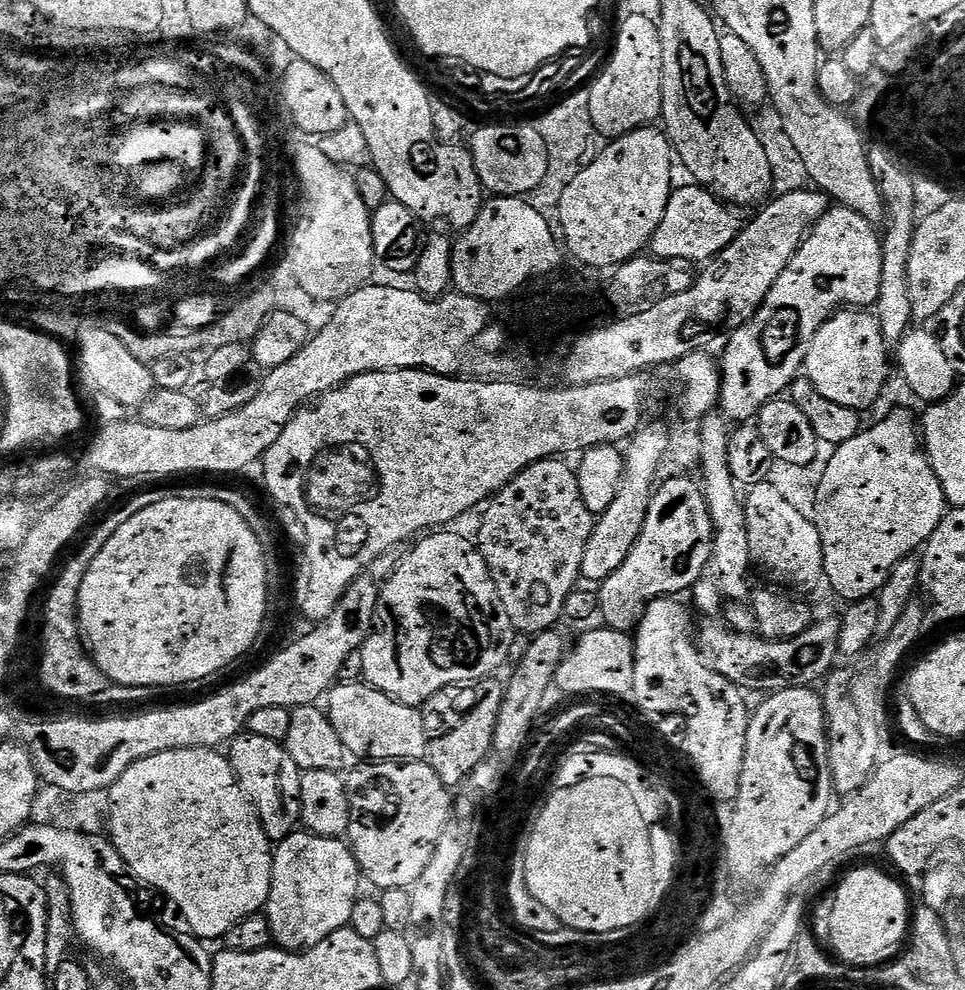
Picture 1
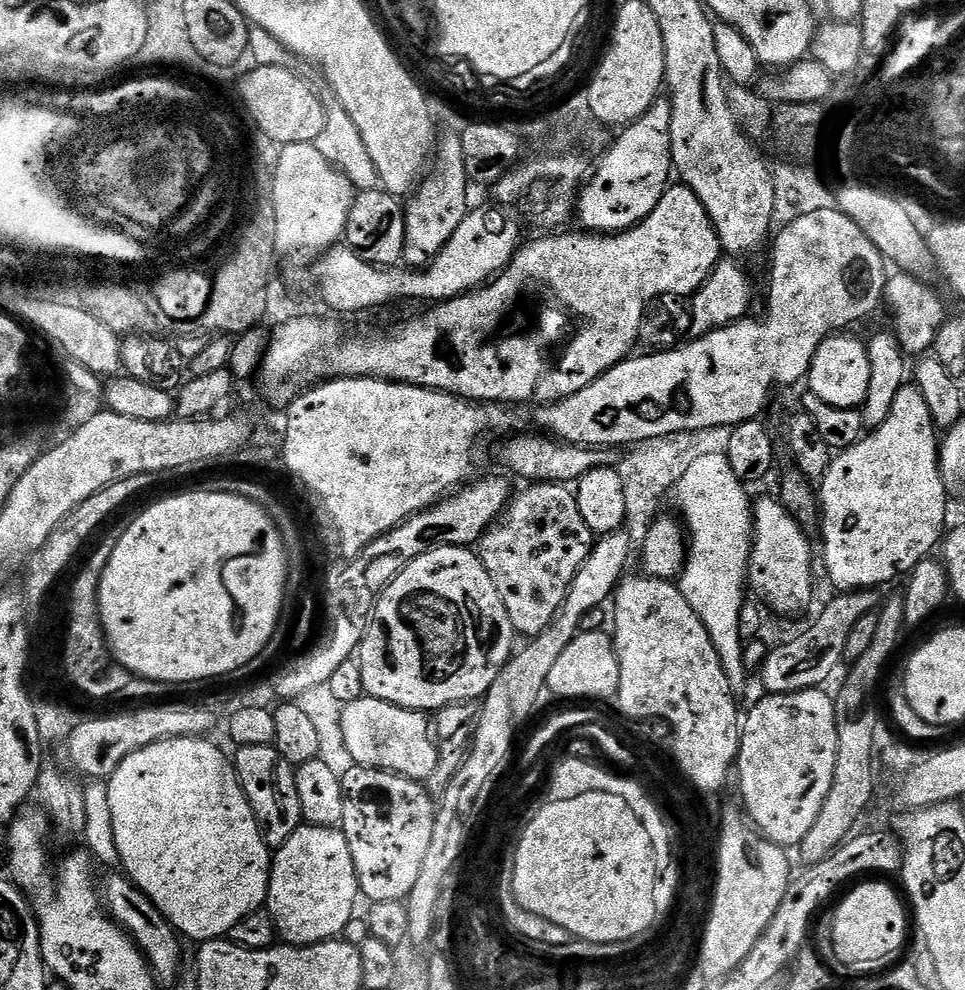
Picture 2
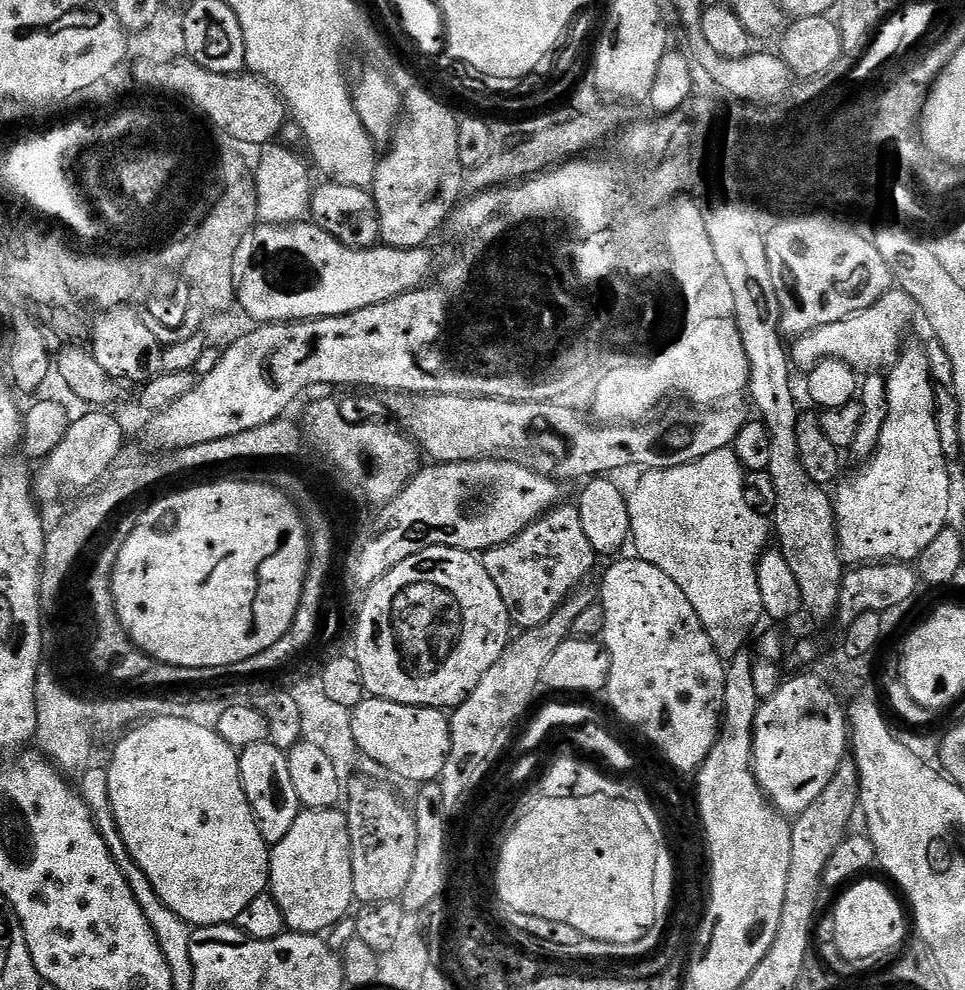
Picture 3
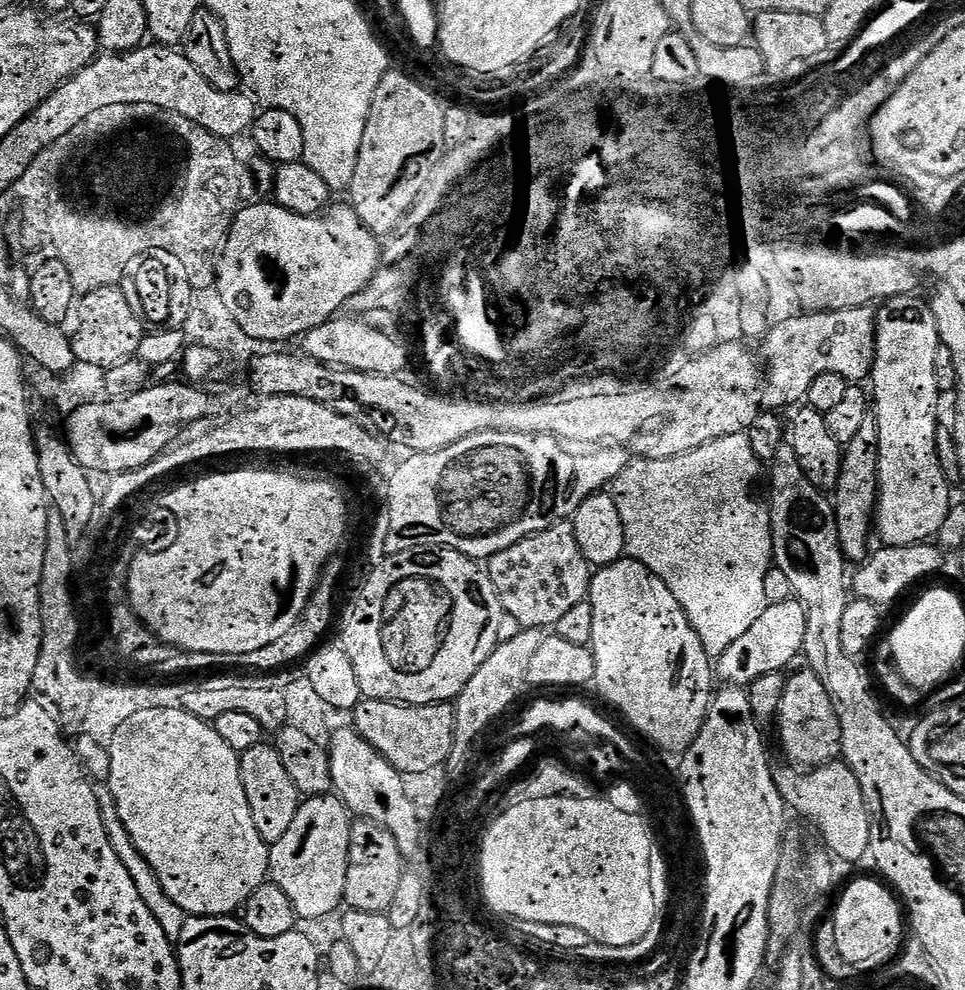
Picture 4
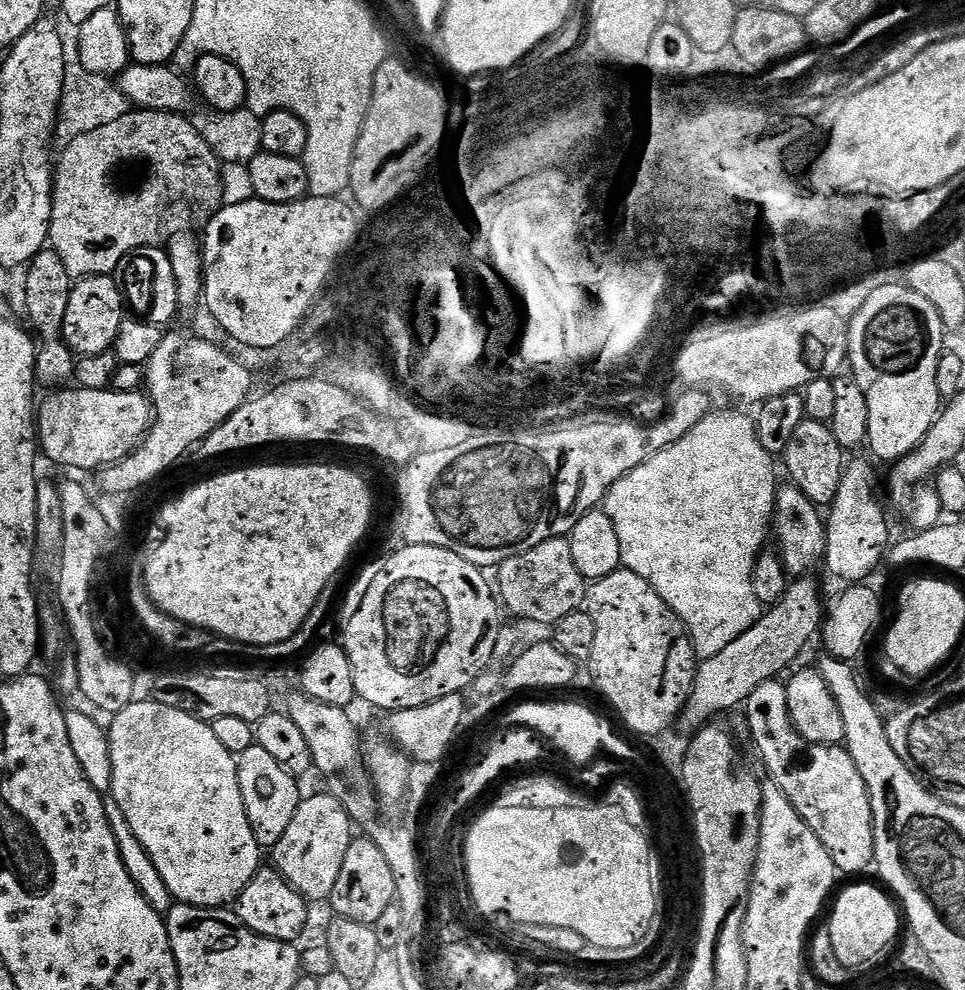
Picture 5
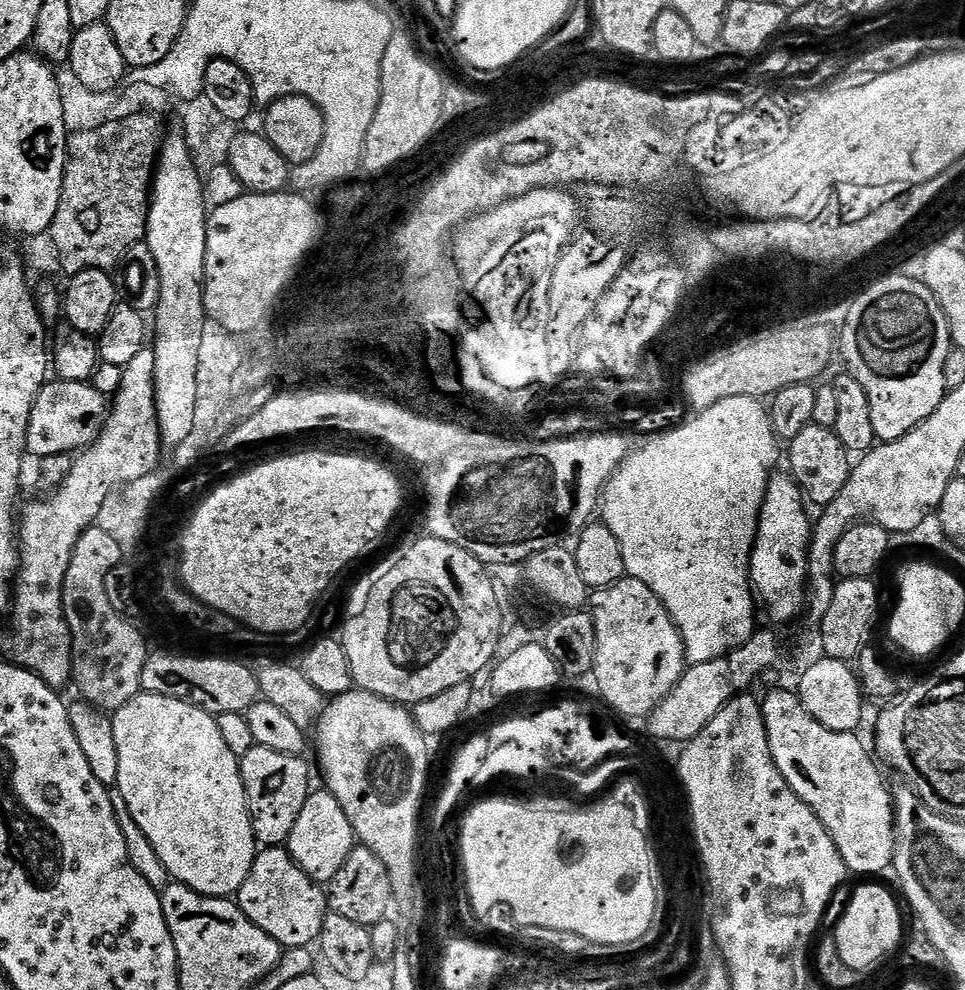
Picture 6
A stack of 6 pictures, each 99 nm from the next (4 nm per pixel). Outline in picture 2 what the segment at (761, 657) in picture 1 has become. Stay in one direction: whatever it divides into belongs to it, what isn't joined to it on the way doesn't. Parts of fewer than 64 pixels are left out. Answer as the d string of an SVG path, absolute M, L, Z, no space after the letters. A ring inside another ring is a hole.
M844 590L836 596L820 613L816 616L816 621L809 626L805 632L797 634L793 640L788 640L785 644L780 644L769 651L768 656L764 660L764 664L758 670L758 676L764 683L764 692L771 694L774 692L797 692L798 690L806 690L807 688L819 688L827 685L827 680L831 678L832 671L839 666L840 660L845 659L844 651L846 650L846 642L850 638L850 630L854 630L854 626L858 622L858 618L862 618L868 612L876 612L878 608L878 600L876 604L875 591L872 590Z

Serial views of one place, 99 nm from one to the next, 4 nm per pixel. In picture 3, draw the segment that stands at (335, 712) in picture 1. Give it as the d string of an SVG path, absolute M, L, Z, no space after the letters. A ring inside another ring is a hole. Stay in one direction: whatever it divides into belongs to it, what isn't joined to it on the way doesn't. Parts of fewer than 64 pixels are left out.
M366 698L352 709L352 725L361 757L369 756L378 767L415 786L439 781L451 746L449 717L441 709Z

